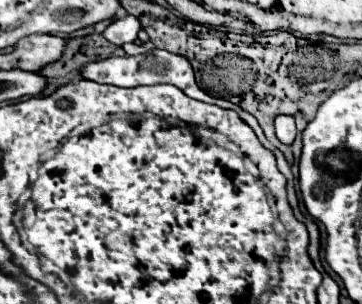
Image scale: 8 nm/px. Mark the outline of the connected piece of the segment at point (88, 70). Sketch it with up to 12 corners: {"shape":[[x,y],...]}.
{"shape":[[148,54],[86,64],[82,76],[134,88],[172,84],[194,100],[218,104],[182,54]]}

